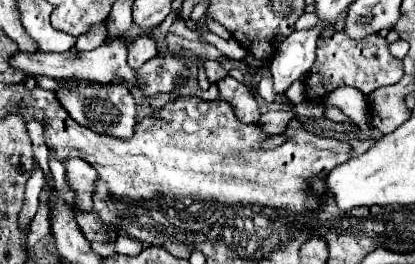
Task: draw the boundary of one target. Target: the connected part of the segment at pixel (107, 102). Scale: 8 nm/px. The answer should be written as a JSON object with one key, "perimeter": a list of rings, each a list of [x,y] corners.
{"perimeter":[[[70,82],[68,86],[62,86],[56,92],[60,104],[66,108],[66,112],[84,128],[90,128],[96,134],[106,134],[114,138],[128,140],[134,134],[136,126],[136,104],[130,94],[130,90],[124,84],[118,86],[90,86],[90,84],[76,84]]]}

